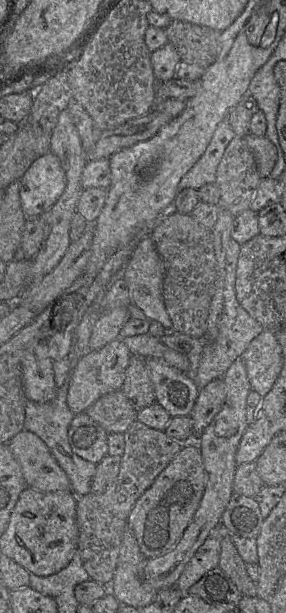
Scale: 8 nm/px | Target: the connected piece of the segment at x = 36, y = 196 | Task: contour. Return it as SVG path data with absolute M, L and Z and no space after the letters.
M52 152L36 159L19 181L20 203L28 218L49 210L66 187L65 171Z

